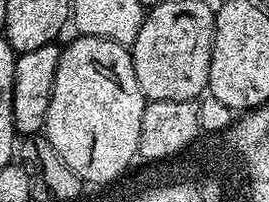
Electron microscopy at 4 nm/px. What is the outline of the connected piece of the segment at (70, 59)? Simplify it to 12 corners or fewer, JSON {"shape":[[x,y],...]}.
{"shape":[[78,34],[44,135],[87,185],[138,156],[148,101],[127,45]]}

